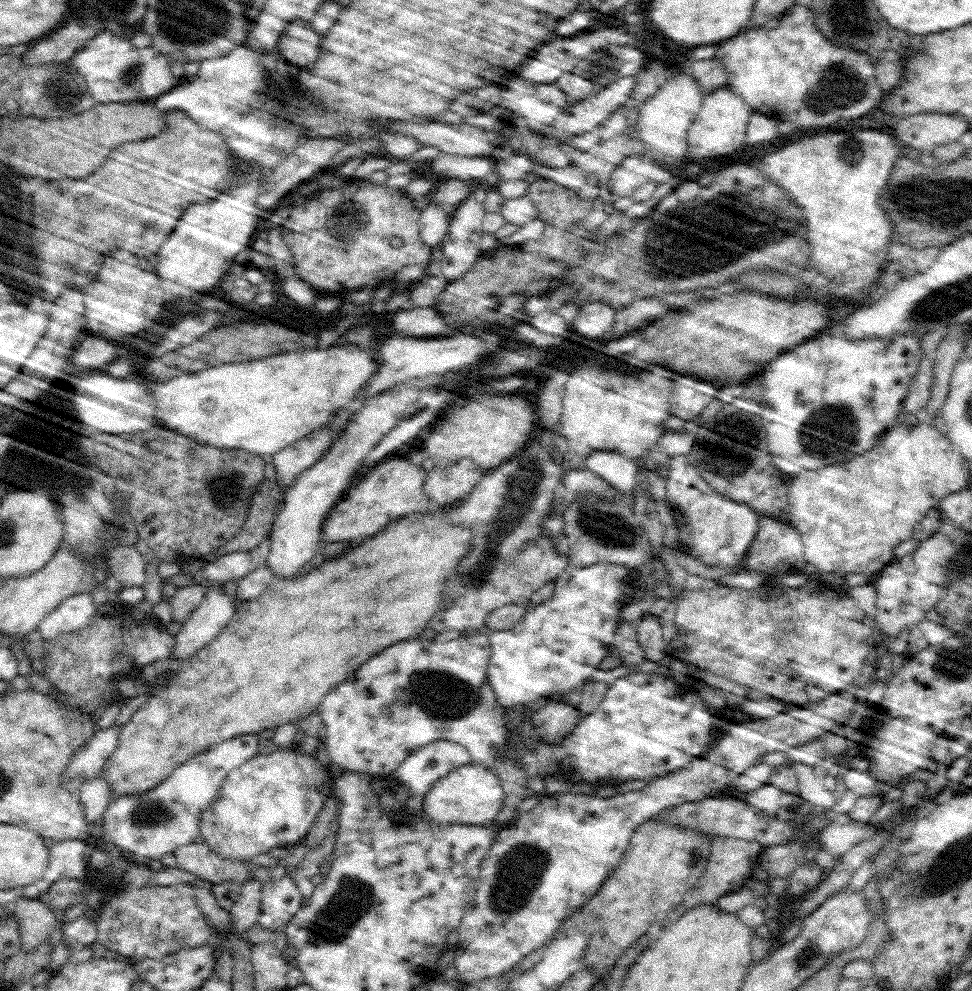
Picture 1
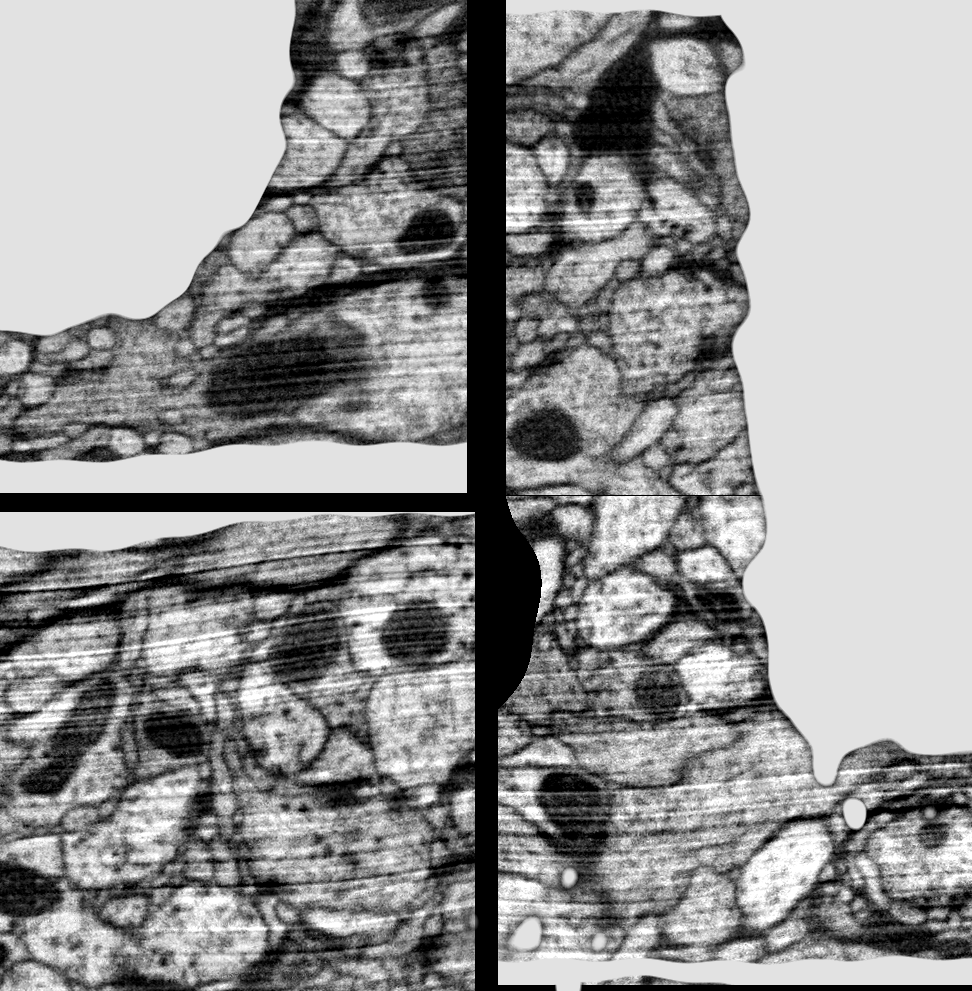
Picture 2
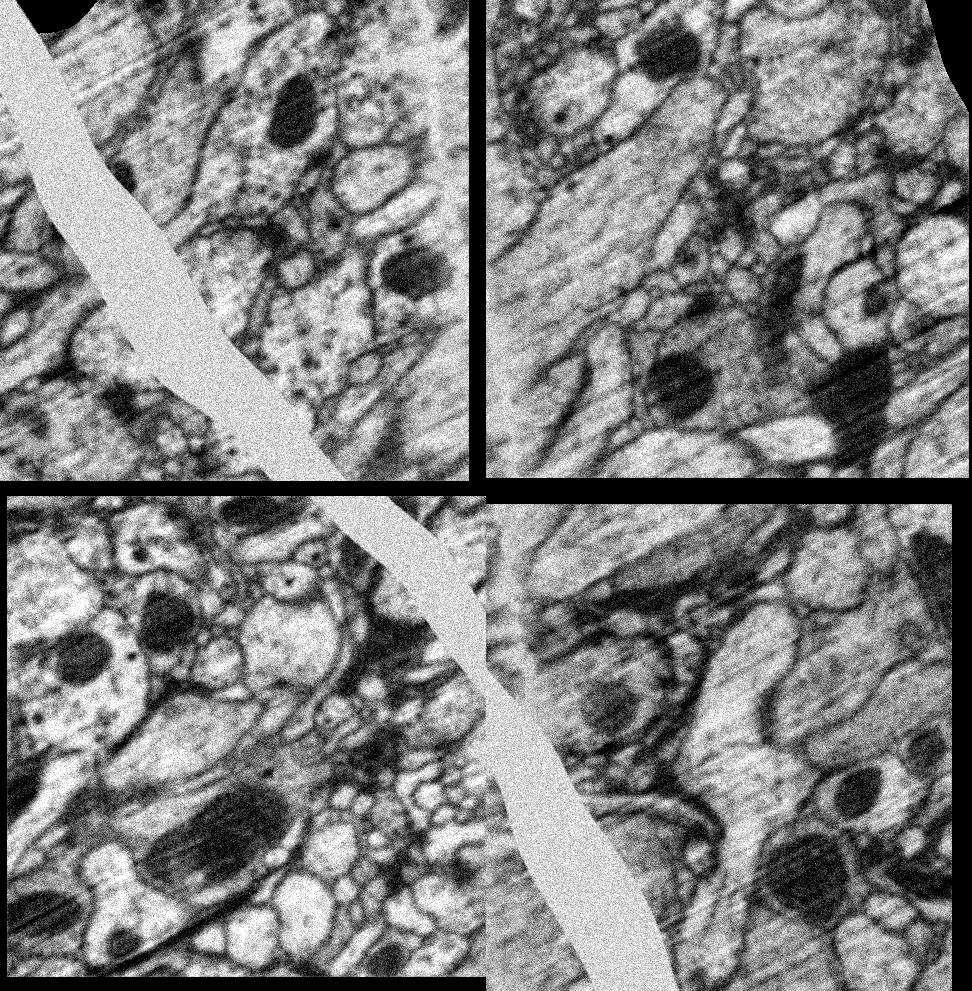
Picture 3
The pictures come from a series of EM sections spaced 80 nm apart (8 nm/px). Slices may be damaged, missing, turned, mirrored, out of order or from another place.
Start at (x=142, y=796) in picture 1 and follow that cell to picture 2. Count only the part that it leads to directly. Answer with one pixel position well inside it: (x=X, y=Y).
(x=726, y=482)

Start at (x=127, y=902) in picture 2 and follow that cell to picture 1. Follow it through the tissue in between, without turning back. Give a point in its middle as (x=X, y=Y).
(x=555, y=722)

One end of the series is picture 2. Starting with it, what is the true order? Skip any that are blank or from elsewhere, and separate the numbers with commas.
2, 1, 3

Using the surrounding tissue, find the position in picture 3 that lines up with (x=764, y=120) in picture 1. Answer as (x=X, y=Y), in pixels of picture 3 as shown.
(x=214, y=951)

